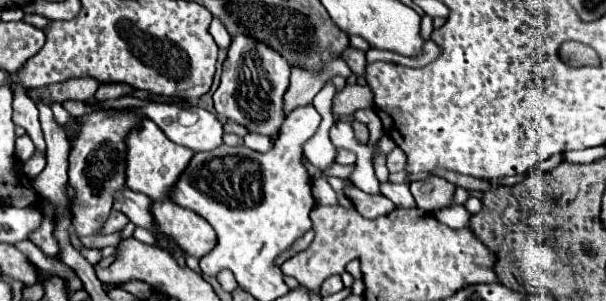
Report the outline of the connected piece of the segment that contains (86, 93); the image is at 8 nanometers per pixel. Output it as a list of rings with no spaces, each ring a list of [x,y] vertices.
[[[83,76],[83,78],[69,78],[65,82],[59,82],[59,84],[51,84],[51,86],[45,86],[45,88],[31,88],[31,98],[37,100],[45,100],[47,104],[51,100],[55,102],[63,102],[63,100],[89,100],[93,98],[93,94],[97,92],[99,88],[99,82],[95,82],[95,78],[91,76]]]

